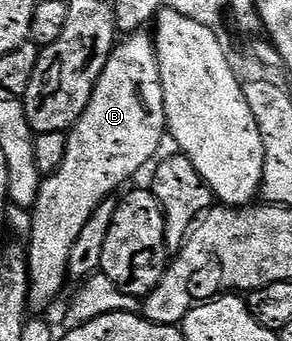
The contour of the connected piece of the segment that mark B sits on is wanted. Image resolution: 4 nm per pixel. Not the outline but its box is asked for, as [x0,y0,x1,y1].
[25,33,167,313]

